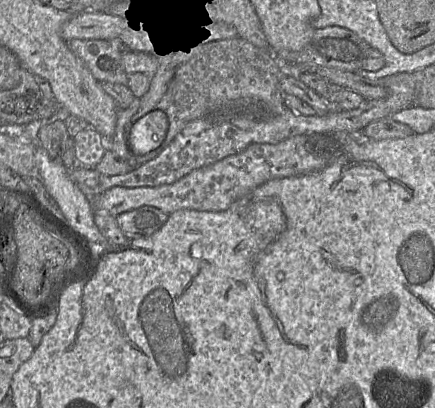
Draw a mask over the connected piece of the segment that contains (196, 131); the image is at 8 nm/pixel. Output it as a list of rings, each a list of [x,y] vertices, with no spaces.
[[[413,81],[412,85],[394,85],[386,98],[364,99],[358,108],[338,109],[324,116],[299,115],[286,107],[284,103],[275,105],[257,98],[242,98],[220,105],[206,115],[189,122],[157,157],[126,174],[108,176],[99,173],[95,168],[78,166],[75,169],[69,169],[70,177],[91,203],[91,199],[112,187],[156,187],[174,183],[193,170],[237,154],[251,144],[276,144],[287,138],[308,133],[340,131],[361,133],[370,122],[414,106],[416,97],[417,83]]]

